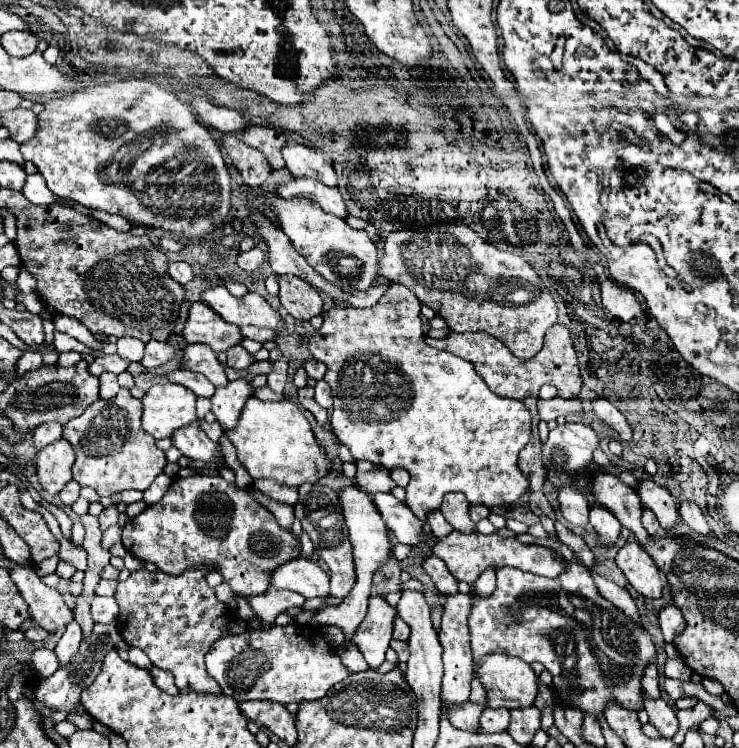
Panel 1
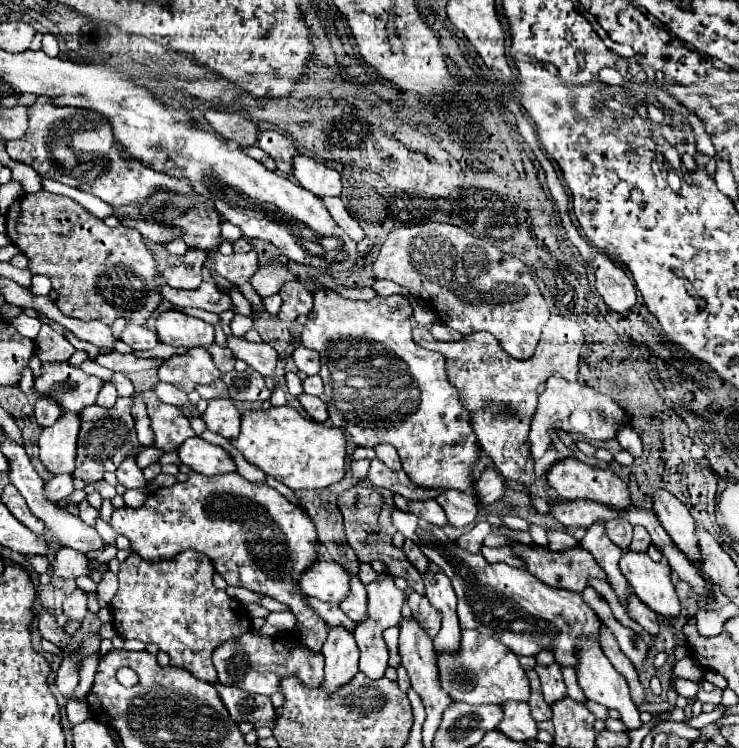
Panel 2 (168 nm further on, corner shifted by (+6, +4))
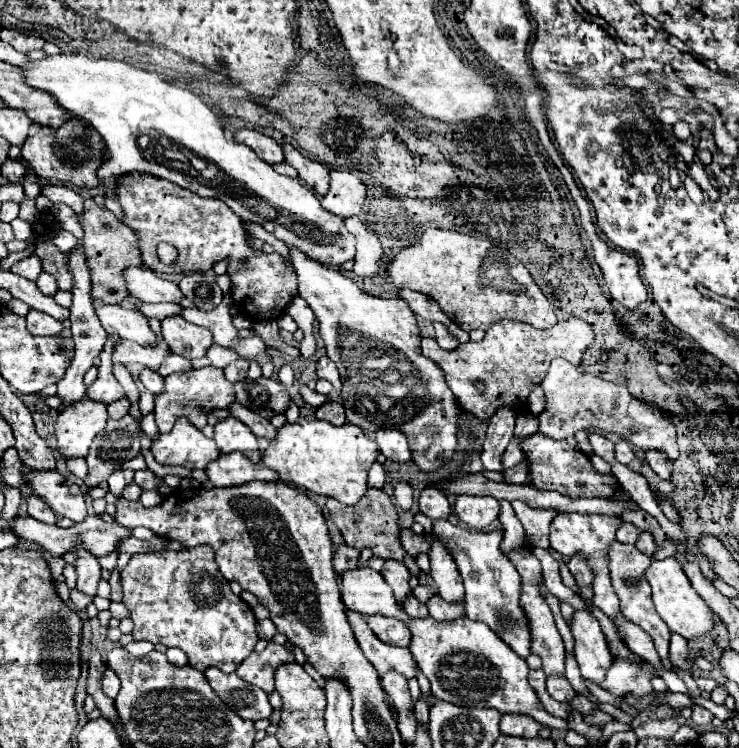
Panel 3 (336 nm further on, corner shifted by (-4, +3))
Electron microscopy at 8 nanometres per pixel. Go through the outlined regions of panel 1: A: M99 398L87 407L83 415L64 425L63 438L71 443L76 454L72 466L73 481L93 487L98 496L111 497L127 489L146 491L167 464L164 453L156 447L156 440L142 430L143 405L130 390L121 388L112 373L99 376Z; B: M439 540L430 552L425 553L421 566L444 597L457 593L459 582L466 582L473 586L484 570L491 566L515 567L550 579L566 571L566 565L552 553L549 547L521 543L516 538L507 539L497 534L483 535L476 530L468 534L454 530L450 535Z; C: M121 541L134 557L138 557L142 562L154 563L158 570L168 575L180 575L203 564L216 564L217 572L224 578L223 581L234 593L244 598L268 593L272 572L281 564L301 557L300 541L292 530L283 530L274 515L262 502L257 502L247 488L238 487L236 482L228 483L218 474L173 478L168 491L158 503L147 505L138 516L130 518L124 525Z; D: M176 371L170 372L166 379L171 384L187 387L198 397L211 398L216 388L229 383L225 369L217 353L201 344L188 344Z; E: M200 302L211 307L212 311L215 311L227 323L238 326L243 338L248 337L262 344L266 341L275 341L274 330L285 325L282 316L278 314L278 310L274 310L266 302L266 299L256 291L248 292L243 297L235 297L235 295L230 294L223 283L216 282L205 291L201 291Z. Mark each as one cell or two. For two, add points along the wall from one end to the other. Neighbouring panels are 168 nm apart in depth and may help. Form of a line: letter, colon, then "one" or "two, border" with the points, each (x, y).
A: two, border (121, 388), (112, 398), (99, 398)
B: two, border (430, 551), (445, 564), (447, 570), (459, 581)
C: one
D: two, border (178, 368), (199, 372), (216, 387)
E: two, border (239, 327), (254, 325), (273, 330)

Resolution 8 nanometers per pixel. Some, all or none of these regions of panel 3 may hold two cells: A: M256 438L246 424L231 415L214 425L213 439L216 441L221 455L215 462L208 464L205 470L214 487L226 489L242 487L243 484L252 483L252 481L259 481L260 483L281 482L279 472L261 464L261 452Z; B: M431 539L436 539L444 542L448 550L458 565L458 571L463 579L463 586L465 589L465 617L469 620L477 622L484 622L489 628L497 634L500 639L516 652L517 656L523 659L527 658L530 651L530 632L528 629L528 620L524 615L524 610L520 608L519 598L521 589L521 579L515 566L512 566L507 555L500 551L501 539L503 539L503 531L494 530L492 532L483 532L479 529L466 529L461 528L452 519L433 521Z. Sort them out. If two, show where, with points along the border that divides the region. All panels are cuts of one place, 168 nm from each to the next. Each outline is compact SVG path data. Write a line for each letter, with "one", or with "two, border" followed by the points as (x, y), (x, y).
A: two, border (221, 455), (232, 451), (241, 451), (252, 461), (260, 463)
B: one

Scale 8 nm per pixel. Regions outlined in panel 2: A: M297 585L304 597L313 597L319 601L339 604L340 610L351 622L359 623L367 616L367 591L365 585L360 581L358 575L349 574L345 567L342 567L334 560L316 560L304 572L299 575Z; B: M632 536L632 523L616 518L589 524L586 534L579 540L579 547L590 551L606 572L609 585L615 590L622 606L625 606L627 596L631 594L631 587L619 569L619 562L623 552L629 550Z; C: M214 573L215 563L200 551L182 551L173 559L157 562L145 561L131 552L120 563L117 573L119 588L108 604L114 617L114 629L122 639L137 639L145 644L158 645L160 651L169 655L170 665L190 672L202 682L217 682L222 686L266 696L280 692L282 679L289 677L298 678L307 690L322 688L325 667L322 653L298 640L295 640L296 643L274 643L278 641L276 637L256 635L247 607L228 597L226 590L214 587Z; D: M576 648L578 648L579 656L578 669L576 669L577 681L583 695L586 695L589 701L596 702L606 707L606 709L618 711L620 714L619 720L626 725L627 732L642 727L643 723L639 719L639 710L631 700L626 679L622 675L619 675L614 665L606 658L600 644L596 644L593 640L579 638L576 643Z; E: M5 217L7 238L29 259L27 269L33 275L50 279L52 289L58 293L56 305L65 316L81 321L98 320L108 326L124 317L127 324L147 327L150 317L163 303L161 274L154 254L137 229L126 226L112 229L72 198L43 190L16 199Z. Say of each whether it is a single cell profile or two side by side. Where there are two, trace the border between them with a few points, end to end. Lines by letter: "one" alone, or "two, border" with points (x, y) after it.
A: two, border (350, 574), (347, 591), (339, 603)
B: two, border (605, 522), (604, 527), (607, 536), (623, 551)
C: two, border (251, 630), (224, 640), (213, 649), (210, 661), (216, 671), (217, 681)
D: one
E: one

